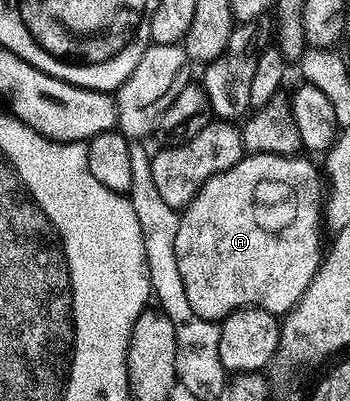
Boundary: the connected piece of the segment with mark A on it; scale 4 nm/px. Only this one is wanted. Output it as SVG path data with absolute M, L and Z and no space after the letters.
M245 154L238 165L210 177L183 208L178 237L174 237L174 257L178 257L178 273L182 273L186 298L198 317L223 321L239 307L261 307L283 317L306 293L322 258L322 193L320 197L320 175L315 165L300 158Z

